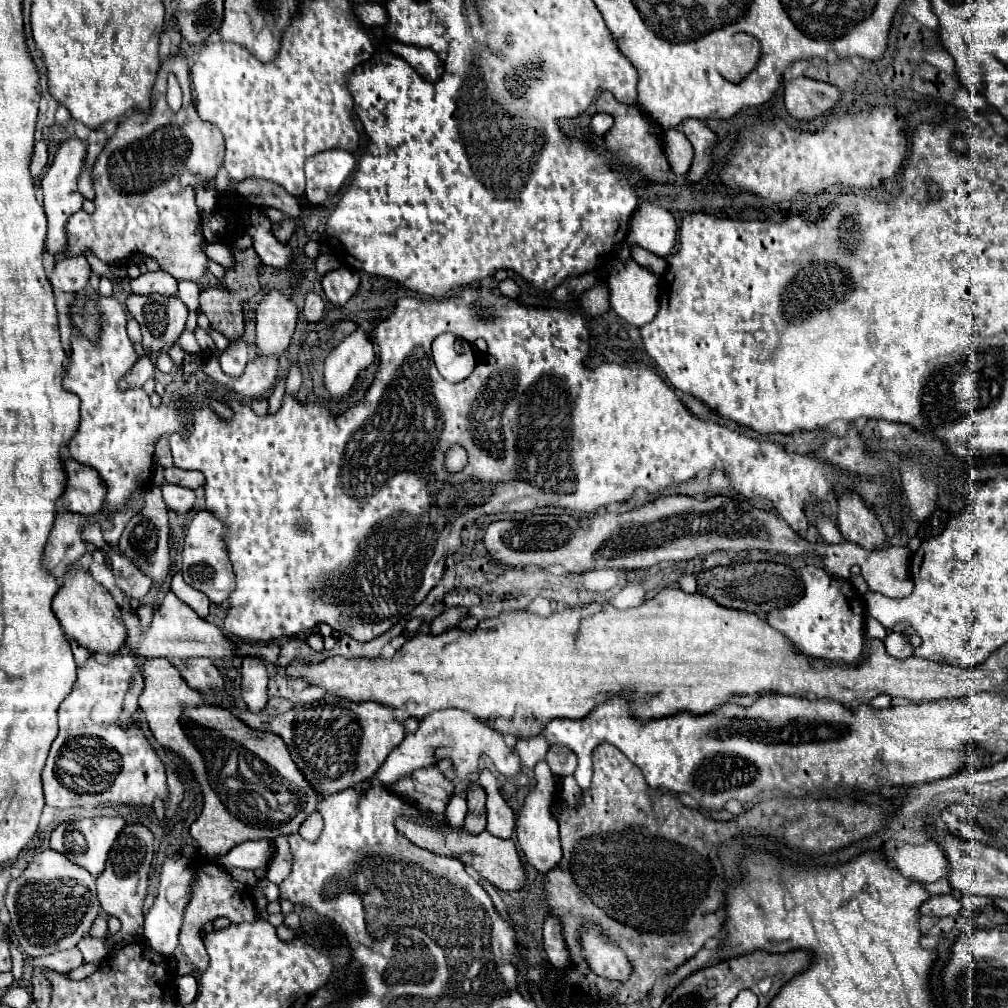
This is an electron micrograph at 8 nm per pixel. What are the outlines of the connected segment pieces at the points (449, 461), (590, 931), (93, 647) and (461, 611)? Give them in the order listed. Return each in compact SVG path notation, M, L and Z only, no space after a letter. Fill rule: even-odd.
M460 446L450 448L450 452L446 454L446 468L450 468L450 472L464 468L466 464L466 450L462 450Z
M586 924L580 932L584 957L590 968L608 980L624 984L632 974L632 966L620 948L614 948L595 924Z
M86 570L66 574L66 580L58 594L54 596L52 610L56 612L68 638L76 640L80 646L88 648L92 654L118 654L126 644L126 626L122 620L122 610L114 596L100 586Z
M462 606L448 608L446 612L442 612L440 616L434 618L434 622L432 622L432 634L440 634L440 632L444 632L448 628L458 626L458 620L462 616L466 616L466 614L468 614L468 608L462 608Z

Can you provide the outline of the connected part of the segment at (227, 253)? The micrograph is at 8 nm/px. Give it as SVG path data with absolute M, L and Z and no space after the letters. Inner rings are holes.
M208 242L206 244L206 256L218 264L222 264L226 270L234 268L234 256L232 250L226 244L220 242Z

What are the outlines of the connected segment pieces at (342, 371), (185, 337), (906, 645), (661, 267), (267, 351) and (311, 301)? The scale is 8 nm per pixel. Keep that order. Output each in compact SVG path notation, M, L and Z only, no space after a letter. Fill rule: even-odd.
M364 330L346 336L326 358L324 386L332 396L344 396L352 390L362 366L374 362L374 346Z
M184 330L182 336L176 340L176 344L186 353L200 353L200 346L198 346L198 342L196 342L196 338L194 338L192 332L186 332L186 330Z
M902 632L888 634L886 640L884 640L884 646L886 646L886 652L894 658L908 658L914 652L908 636L904 636Z
M631 246L631 258L658 276L661 276L668 267L666 259L658 257L643 248L636 248L636 246Z
M272 290L256 310L256 358L280 356L288 350L298 320L298 308L292 300Z
M308 294L306 296L306 302L304 302L304 308L302 308L302 316L308 320L308 322L318 322L322 318L322 310L324 310L324 302L318 294Z

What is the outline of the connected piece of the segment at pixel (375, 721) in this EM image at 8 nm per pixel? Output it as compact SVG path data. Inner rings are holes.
M324 698L310 706L292 708L278 716L252 712L234 704L228 708L250 728L270 730L278 734L286 742L298 770L320 796L336 794L372 778L384 764L386 756L404 740L406 734L402 722L394 716L394 712L374 702L346 704L342 700Z

